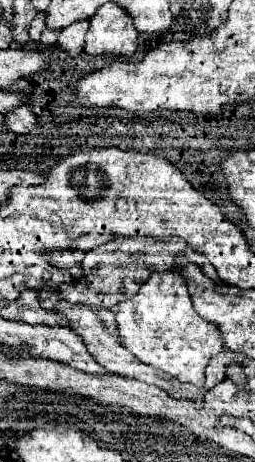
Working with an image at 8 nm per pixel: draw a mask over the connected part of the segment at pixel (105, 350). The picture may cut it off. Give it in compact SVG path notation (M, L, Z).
M42 289L42 299L44 299L44 307L46 309L56 309L56 311L62 311L66 315L66 319L70 321L70 327L80 335L84 337L84 343L88 347L88 351L94 355L94 359L110 373L116 373L116 375L126 375L130 379L136 379L136 381L144 381L144 383L150 383L150 385L156 385L160 389L164 389L170 397L174 399L192 399L192 401L200 401L204 397L204 393L214 387L214 381L212 381L212 373L214 373L214 367L212 363L208 365L206 369L206 385L204 387L196 387L196 385L190 385L190 383L178 383L174 377L166 375L164 371L158 371L158 369L152 369L150 365L144 365L140 363L130 351L126 351L126 347L122 345L120 337L118 337L118 327L114 325L114 313L108 311L106 308L88 307L88 305L72 305L60 297L56 297L54 289Z

